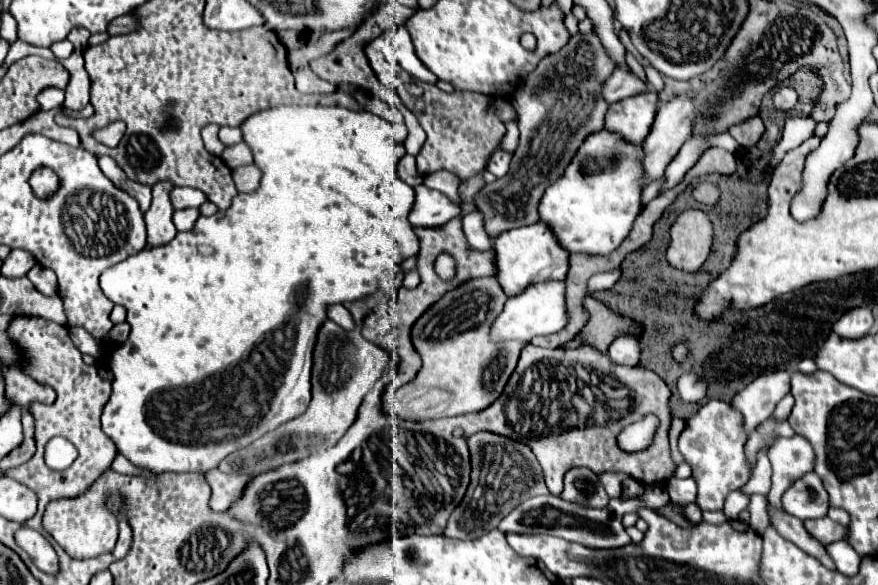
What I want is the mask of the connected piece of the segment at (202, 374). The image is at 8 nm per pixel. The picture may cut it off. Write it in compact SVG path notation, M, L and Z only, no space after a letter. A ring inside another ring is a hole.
M280 105L280 107L270 107L270 109L264 109L264 111L258 111L254 115L250 115L248 121L244 121L240 125L242 129L242 137L244 137L244 143L250 147L252 155L254 155L254 165L260 167L262 171L262 179L260 179L260 187L252 193L238 193L234 199L232 199L232 205L226 209L226 211L218 211L216 215L212 217L200 217L194 225L192 231L188 233L178 233L170 243L166 245L160 245L160 247L150 247L150 249L144 249L140 251L138 255L132 255L120 263L116 263L114 267L106 269L102 275L100 275L100 287L102 291L108 295L108 299L112 299L116 305L124 305L126 311L128 311L128 325L130 325L130 335L128 335L128 341L118 347L112 355L110 355L110 369L114 373L114 381L112 381L112 393L110 393L110 399L108 403L104 405L102 409L102 431L116 443L118 447L118 453L122 453L126 459L130 459L134 465L140 465L140 467L148 467L148 469L154 469L156 473L164 473L164 471L174 471L174 473L182 473L182 471L200 471L200 473L206 473L214 467L218 467L218 463L234 453L236 449L242 449L246 445L250 445L252 441L260 439L262 435L266 435L268 431L274 431L276 427L280 427L282 423L302 415L310 403L310 369L312 369L312 343L316 341L316 327L320 327L320 323L324 321L326 317L326 307L330 303L344 303L344 301L354 301L354 299L360 299L360 297L366 297L370 293L376 291L378 287L378 277L382 271L386 271L390 265L398 265L402 261L406 261L408 257L414 257L416 251L418 251L418 239L412 231L412 225L408 223L408 207L412 207L412 187L408 187L400 177L398 177L398 171L396 171L396 165L398 165L398 151L396 151L396 143L392 141L392 123L386 121L384 117L378 117L378 115L372 115L370 111L350 111L350 109L344 109L344 107L324 107L324 105Z

